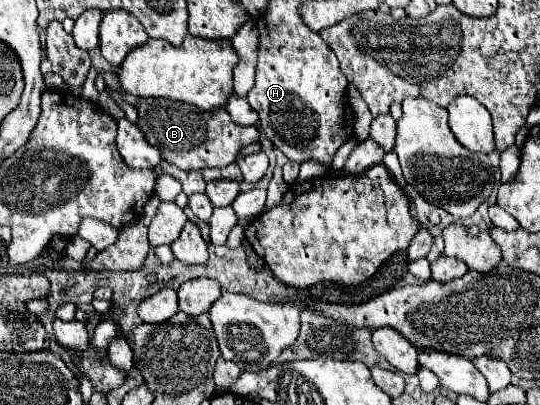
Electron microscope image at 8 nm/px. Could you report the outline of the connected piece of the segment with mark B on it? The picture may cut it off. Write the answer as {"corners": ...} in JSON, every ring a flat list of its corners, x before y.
{"corners":[[145,97,137,103,137,127,143,131,149,145,155,145,161,151,161,157,177,165,183,171,199,171,205,167,227,167,235,161,237,151,243,145,257,143,257,127,241,127,233,123,225,107,215,111,201,111,189,103,171,101,171,99,153,99]]}

